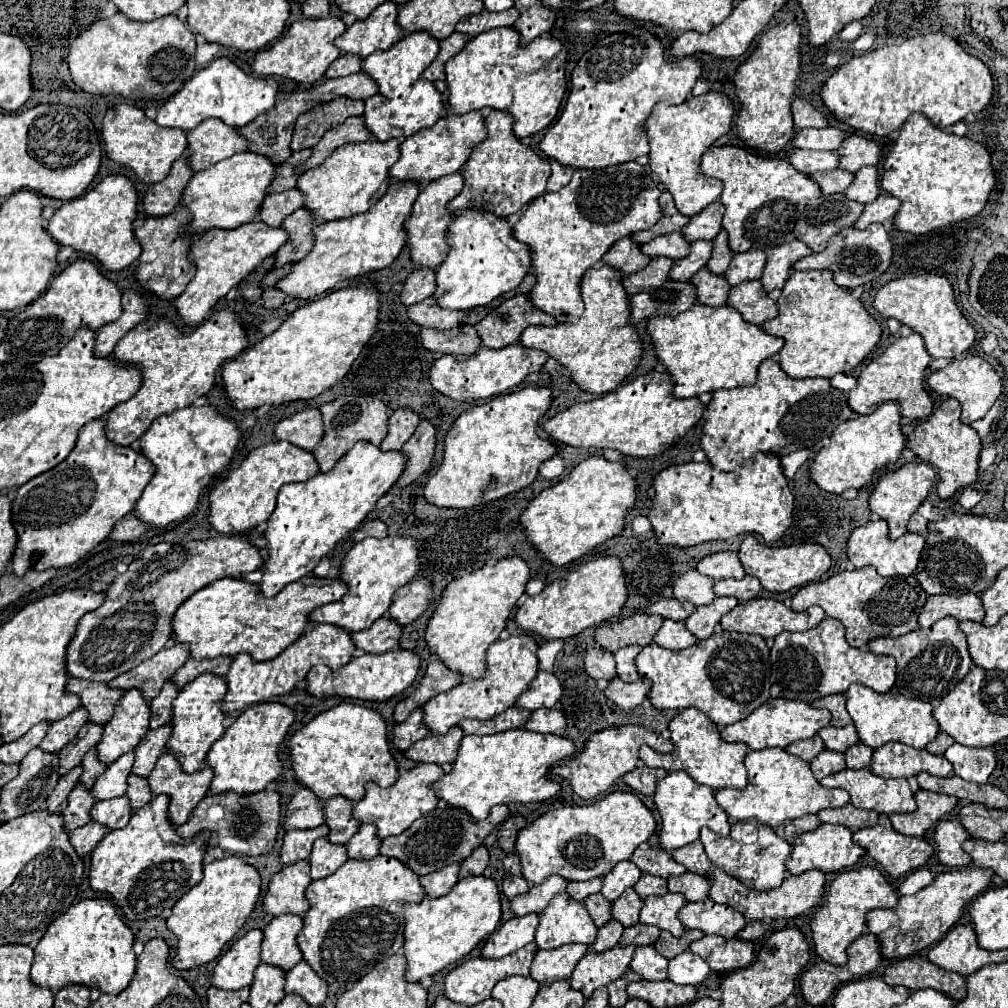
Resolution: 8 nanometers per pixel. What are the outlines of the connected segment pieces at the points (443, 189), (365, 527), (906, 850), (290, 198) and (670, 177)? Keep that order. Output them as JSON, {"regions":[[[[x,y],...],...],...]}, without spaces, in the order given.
{"regions":[[[[457,171],[455,175],[445,175],[443,179],[435,179],[419,193],[411,217],[405,223],[407,229],[407,241],[411,245],[411,259],[421,267],[437,267],[447,257],[447,223],[455,217],[451,211],[447,211],[447,203],[459,195],[463,189],[463,175]]],[[[371,519],[371,521],[365,521],[353,533],[353,539],[355,541],[363,541],[365,537],[383,537],[383,535],[387,535],[387,525],[381,519]]],[[[879,815],[879,823],[875,827],[855,831],[853,839],[867,849],[867,853],[891,877],[905,875],[907,871],[925,865],[933,855],[933,847],[923,837],[905,837],[897,833],[887,815]]],[[[297,187],[283,193],[267,195],[261,205],[261,219],[271,227],[279,227],[283,219],[291,215],[295,209],[303,207],[303,203],[305,203],[305,195],[297,191]]],[[[709,91],[699,97],[689,97],[683,105],[669,105],[657,103],[655,111],[647,119],[647,135],[651,141],[649,151],[649,167],[657,173],[659,183],[665,185],[673,193],[675,205],[683,215],[695,215],[703,211],[709,203],[717,201],[721,195],[719,179],[711,179],[707,175],[699,175],[699,161],[701,155],[721,137],[725,135],[735,117],[735,107],[725,93]]]]}

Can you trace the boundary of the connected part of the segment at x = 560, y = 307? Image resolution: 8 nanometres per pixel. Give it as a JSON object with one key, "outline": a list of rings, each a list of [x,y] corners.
{"outline":[[[629,161],[615,167],[605,167],[603,171],[575,171],[569,185],[561,187],[555,193],[545,193],[533,199],[527,205],[527,211],[523,213],[521,221],[515,225],[515,237],[527,243],[533,251],[531,271],[537,275],[537,285],[529,293],[533,305],[553,315],[559,323],[579,317],[583,313],[583,299],[579,295],[579,287],[585,271],[589,271],[591,265],[599,263],[605,251],[609,251],[619,239],[635,231],[653,227],[663,217],[659,197],[661,189],[651,179],[649,167],[639,165],[637,161]]]}

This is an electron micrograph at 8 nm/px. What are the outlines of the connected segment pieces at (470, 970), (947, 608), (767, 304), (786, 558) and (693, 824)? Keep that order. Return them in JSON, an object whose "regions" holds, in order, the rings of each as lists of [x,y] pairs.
{"regions":[[[[529,943],[527,947],[503,957],[503,959],[485,959],[485,957],[477,957],[477,959],[467,959],[465,963],[461,963],[459,967],[455,967],[447,977],[445,977],[445,995],[447,999],[455,1001],[455,1003],[465,1003],[465,1005],[475,1005],[483,999],[487,999],[491,995],[491,989],[495,987],[497,981],[501,981],[503,977],[509,975],[529,975],[529,967],[535,959],[537,953],[537,945]]],[[[963,593],[963,595],[933,595],[927,599],[921,615],[919,625],[931,627],[939,619],[953,615],[957,621],[983,621],[983,603],[979,595],[975,593]]],[[[747,281],[731,287],[727,303],[735,307],[745,321],[755,325],[763,325],[779,313],[777,301],[773,301],[767,291],[763,291],[763,285],[759,281]]],[[[747,535],[745,541],[741,543],[739,549],[739,559],[743,563],[743,569],[747,575],[755,575],[763,589],[771,593],[781,593],[789,591],[793,587],[803,587],[811,581],[819,581],[823,573],[829,571],[831,567],[831,557],[827,551],[817,545],[817,543],[799,543],[799,545],[789,545],[789,547],[767,547],[755,539],[755,535]]],[[[683,771],[669,773],[655,791],[655,805],[661,815],[661,845],[663,849],[679,849],[687,843],[693,843],[699,839],[701,827],[709,827],[721,837],[727,837],[731,833],[731,823],[727,813],[715,803],[715,791],[707,785],[695,783],[691,775]]]]}

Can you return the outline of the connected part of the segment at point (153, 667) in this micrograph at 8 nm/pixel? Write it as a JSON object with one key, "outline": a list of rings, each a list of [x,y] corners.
{"outline":[[[173,643],[171,647],[161,649],[151,659],[139,663],[135,669],[115,677],[109,685],[119,689],[137,687],[143,691],[145,699],[153,699],[159,695],[163,683],[173,677],[173,673],[189,659],[187,643]]]}

